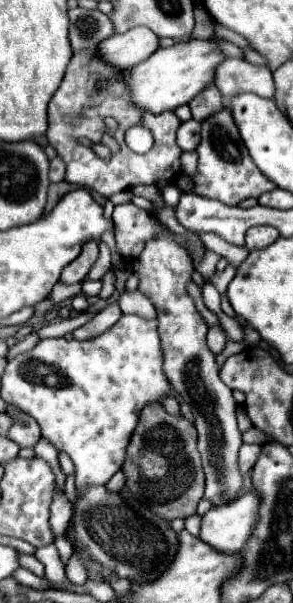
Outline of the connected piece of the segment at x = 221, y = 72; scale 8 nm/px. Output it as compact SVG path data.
M226 59L216 67L214 85L228 101L242 91L254 93L266 99L274 99L273 74L266 66L242 63L242 59Z

